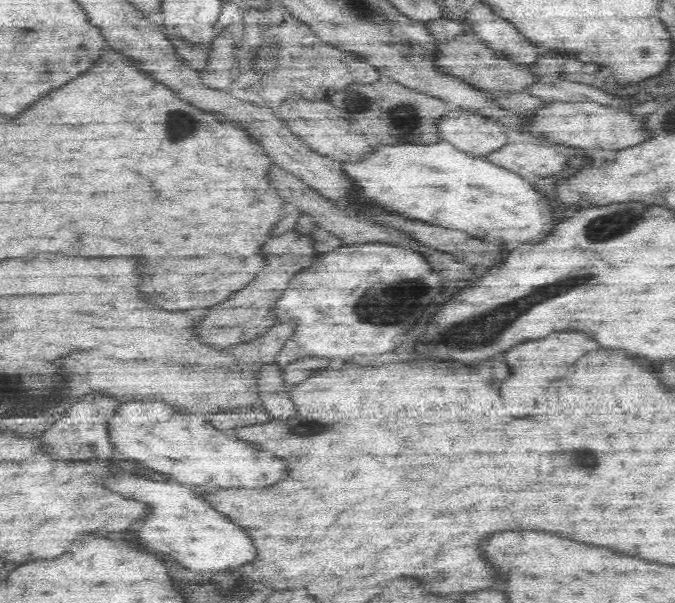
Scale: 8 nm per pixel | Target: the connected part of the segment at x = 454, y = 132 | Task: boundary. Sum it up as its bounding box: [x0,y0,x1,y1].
[436,107,507,157]

